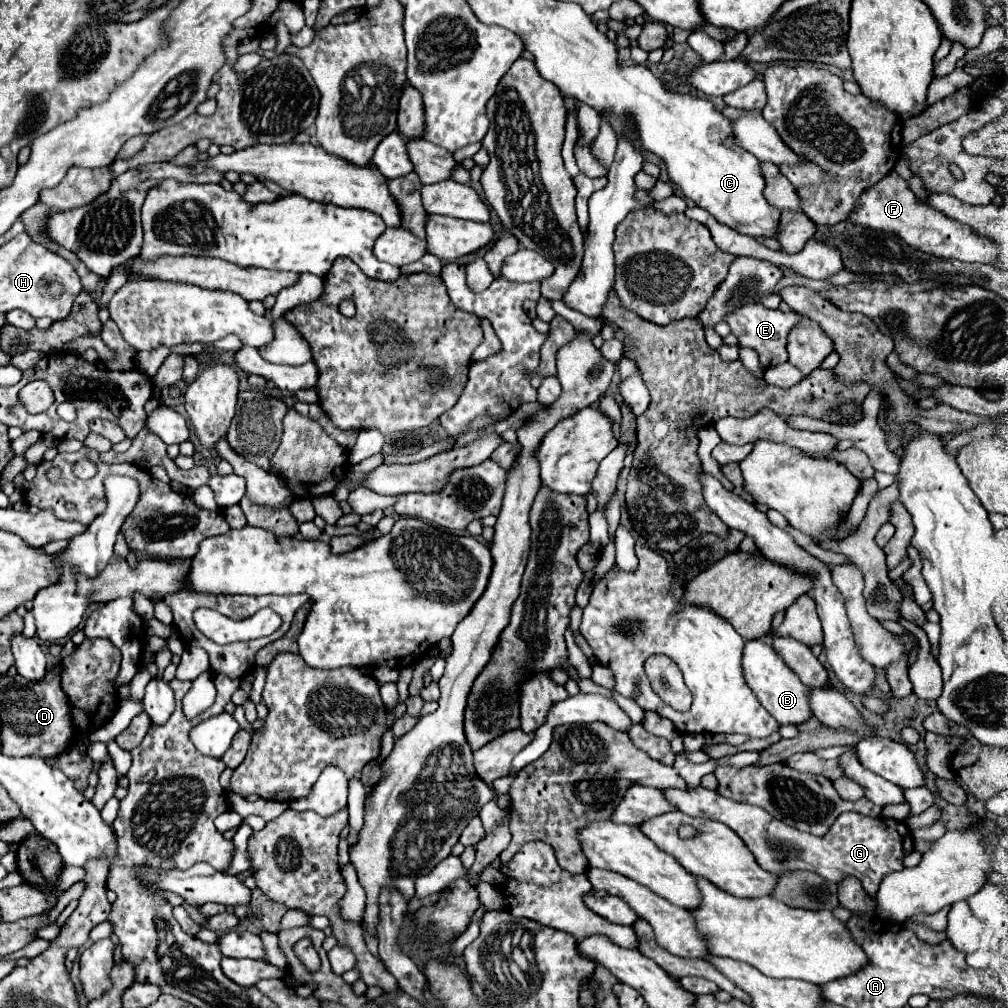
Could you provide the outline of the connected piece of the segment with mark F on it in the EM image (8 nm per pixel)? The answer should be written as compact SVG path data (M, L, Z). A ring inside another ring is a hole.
M894 171L882 177L872 189L866 189L864 193L860 193L846 221L852 221L854 225L876 229L876 231L896 233L906 245L942 259L958 259L968 263L992 263L998 253L992 241L978 237L966 225L944 217L940 211L928 207L926 203L920 203L916 195L910 191L908 183L902 177L898 177Z

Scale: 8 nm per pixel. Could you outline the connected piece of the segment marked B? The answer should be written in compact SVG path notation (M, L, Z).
M752 639L744 643L742 653L742 671L744 681L752 689L752 693L758 697L760 705L778 721L778 723L792 723L798 725L812 717L812 711L808 707L808 687L798 679L794 671L790 671L780 655L764 641L764 639Z

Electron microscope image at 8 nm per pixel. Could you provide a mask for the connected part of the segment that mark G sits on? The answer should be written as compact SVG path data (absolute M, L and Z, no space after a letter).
M686 733L684 739L684 751L676 755L674 769L678 775L686 781L686 789L664 789L666 801L672 801L676 809L690 817L704 817L714 819L724 825L728 825L754 853L758 865L770 873L782 873L790 869L806 869L814 871L828 881L838 883L844 875L854 875L862 881L866 893L874 897L878 891L878 885L886 873L904 869L902 859L914 849L914 839L908 827L904 827L902 821L896 819L882 819L882 817L866 817L860 813L842 813L828 833L824 837L814 837L810 833L798 831L788 827L782 821L776 821L772 815L768 815L760 807L752 807L746 803L738 803L732 799L720 797L718 791L704 789L700 785L700 779L704 777L704 765L694 765L688 761L688 753L702 749L704 735L702 733Z

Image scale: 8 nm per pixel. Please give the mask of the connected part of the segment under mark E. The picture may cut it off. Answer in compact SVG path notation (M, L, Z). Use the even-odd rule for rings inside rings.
M748 303L742 309L736 309L734 313L730 313L726 317L726 323L730 325L732 333L738 337L738 345L740 347L750 347L758 353L760 357L760 365L762 369L768 369L770 365L780 365L784 361L788 361L788 353L786 353L786 335L790 333L790 329L796 325L796 315L794 311L780 311L780 309L766 309L758 303Z

